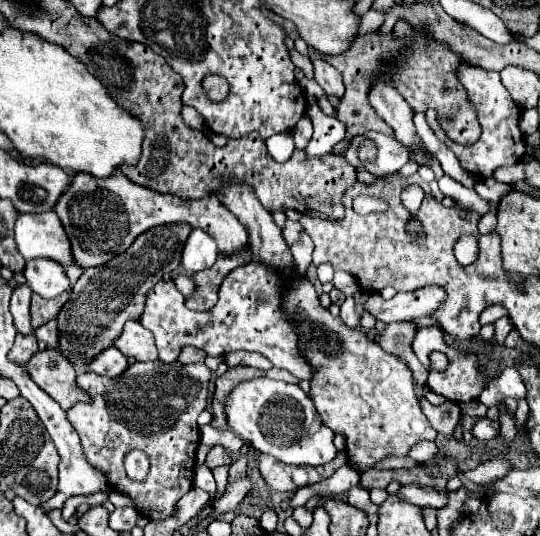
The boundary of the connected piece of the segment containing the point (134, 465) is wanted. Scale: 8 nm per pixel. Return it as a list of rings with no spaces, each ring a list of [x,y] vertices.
[[[138,449],[130,450],[126,454],[126,472],[132,480],[144,480],[144,476],[148,474],[148,456],[144,456],[144,452],[140,452]]]

